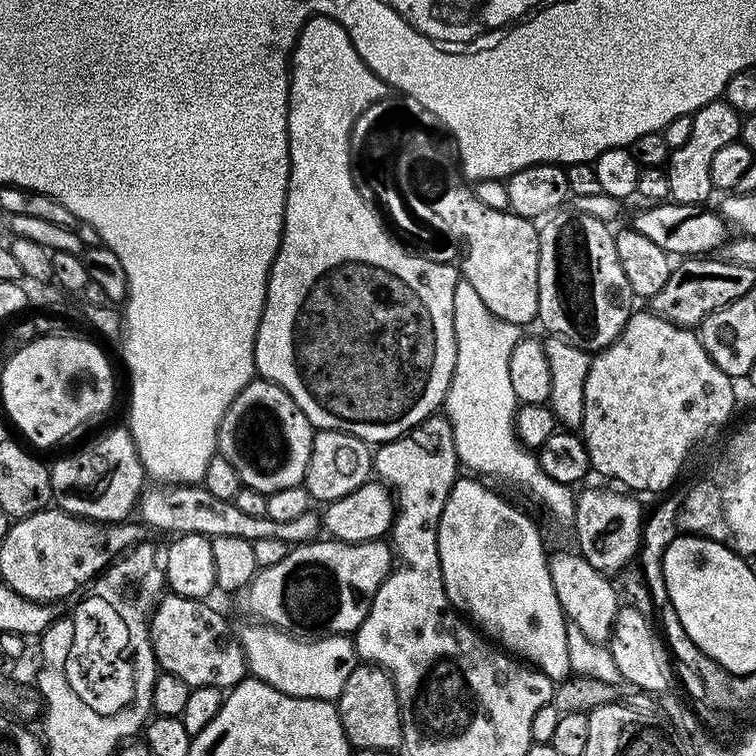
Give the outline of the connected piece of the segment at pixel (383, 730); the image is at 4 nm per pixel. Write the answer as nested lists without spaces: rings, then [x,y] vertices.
[[[367,662],[357,663],[356,668],[350,670],[350,678],[346,678],[346,686],[342,686],[342,694],[335,701],[335,706],[340,715],[342,730],[353,749],[369,748],[395,753],[403,745],[398,694],[385,668]]]

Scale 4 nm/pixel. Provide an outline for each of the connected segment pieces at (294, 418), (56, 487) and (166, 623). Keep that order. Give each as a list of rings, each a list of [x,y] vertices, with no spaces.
[[[254,378],[244,387],[242,394],[238,394],[238,398],[234,398],[234,402],[230,402],[230,406],[226,410],[226,414],[222,418],[222,422],[218,426],[218,434],[216,435],[216,447],[219,455],[226,458],[226,462],[230,462],[230,466],[234,466],[234,470],[238,470],[238,478],[241,485],[245,488],[253,488],[265,494],[281,492],[287,488],[299,488],[304,483],[304,475],[308,469],[310,462],[310,446],[312,445],[312,433],[314,429],[312,423],[306,418],[306,414],[302,414],[302,410],[294,402],[294,398],[290,398],[290,394],[286,394],[284,388],[272,384],[269,380],[263,378]]]
[[[124,426],[110,429],[105,436],[94,437],[89,444],[82,445],[77,452],[61,460],[51,461],[50,471],[55,507],[72,516],[101,524],[127,521],[146,487],[144,463],[140,461],[131,432]]]
[[[165,594],[160,597],[150,616],[152,643],[151,655],[161,664],[163,671],[188,684],[190,689],[198,686],[214,686],[221,690],[230,690],[235,684],[249,675],[248,663],[240,645],[237,633],[224,621],[220,612],[215,612],[204,600],[191,600],[185,596]]]

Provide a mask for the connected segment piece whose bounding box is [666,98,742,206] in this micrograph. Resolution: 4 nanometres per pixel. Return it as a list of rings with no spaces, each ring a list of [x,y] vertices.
[[[718,98],[706,106],[702,106],[691,115],[693,125],[690,129],[690,138],[686,144],[671,149],[668,154],[668,196],[667,199],[674,204],[699,204],[709,203],[708,199],[714,195],[714,189],[710,182],[710,166],[714,154],[722,150],[722,146],[730,146],[737,143],[740,138],[741,113],[734,110],[727,100]]]

